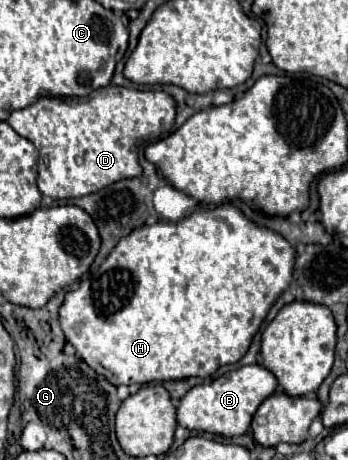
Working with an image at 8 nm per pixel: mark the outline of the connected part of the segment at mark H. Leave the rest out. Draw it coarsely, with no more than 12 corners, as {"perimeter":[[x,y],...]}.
{"perimeter":[[232,204],[124,236],[60,306],[110,384],[238,362],[294,248]]}

